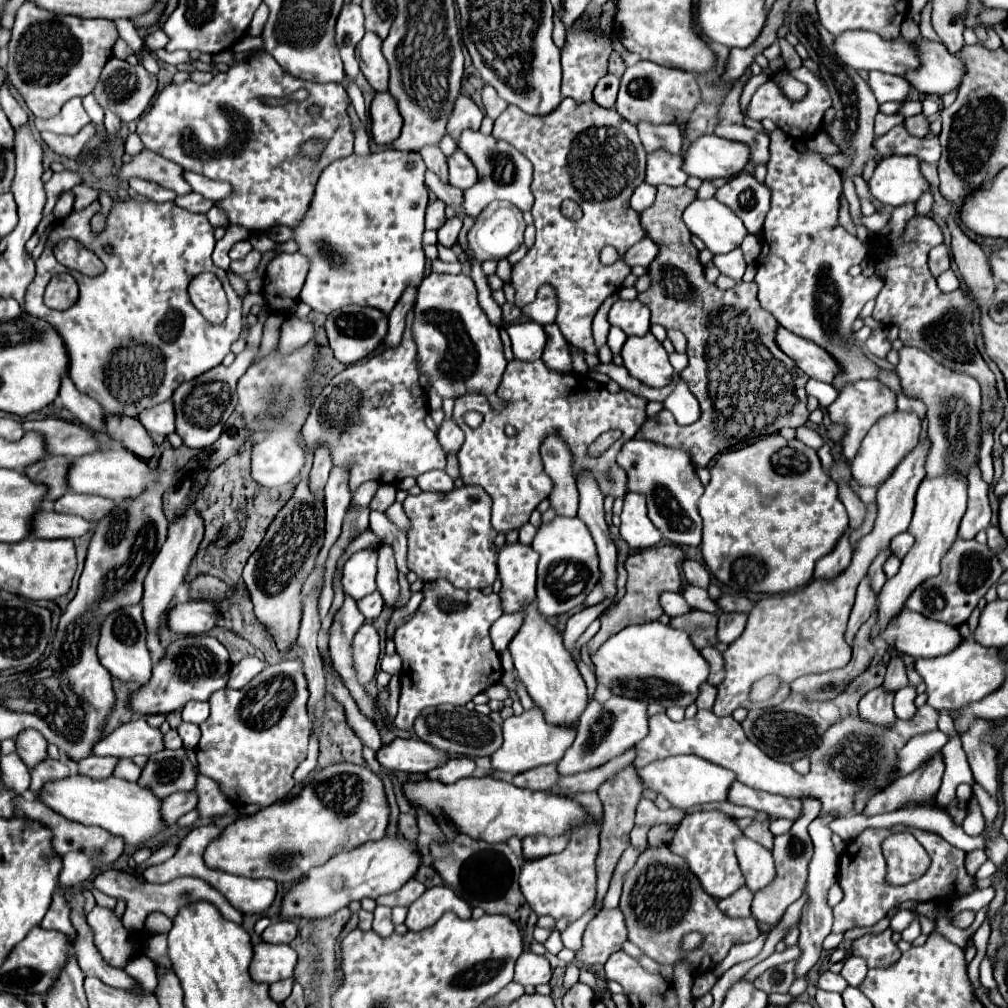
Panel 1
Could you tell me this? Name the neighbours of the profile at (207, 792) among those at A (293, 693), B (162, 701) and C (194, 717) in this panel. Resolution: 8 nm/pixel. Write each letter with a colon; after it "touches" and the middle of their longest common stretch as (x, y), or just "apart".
A: touches (218, 785)
B: apart
C: apart

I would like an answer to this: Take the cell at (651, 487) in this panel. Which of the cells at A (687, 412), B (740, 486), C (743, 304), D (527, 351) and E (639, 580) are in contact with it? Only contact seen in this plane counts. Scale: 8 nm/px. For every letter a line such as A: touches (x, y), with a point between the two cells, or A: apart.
A: apart
B: touches (701, 516)
C: touches (670, 447)
D: apart
E: touches (673, 543)

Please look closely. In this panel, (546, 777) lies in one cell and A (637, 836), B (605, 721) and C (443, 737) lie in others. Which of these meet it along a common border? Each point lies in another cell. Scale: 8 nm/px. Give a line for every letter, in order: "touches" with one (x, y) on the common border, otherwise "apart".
A: apart
B: touches (558, 770)
C: apart

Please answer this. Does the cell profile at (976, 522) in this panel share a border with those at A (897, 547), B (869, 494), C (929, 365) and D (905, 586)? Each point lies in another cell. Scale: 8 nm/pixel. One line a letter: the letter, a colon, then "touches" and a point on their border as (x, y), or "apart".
A: apart
B: apart
C: touches (970, 466)
D: touches (966, 505)

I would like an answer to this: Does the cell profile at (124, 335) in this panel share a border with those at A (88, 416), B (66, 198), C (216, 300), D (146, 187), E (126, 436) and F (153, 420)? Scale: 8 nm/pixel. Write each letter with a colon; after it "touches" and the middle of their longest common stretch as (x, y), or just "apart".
A: touches (87, 395)
B: touches (64, 216)
C: touches (193, 303)
D: touches (158, 202)
E: touches (123, 416)
F: touches (152, 407)

